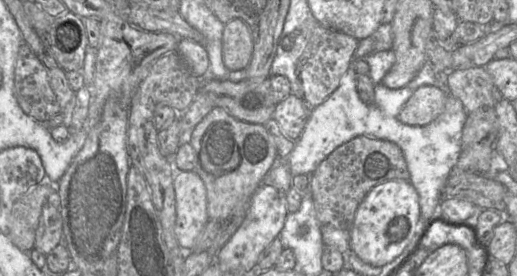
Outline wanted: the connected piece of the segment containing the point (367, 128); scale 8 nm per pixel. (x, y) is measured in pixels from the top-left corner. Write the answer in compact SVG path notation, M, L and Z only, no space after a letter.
M350 67L342 76L339 87L322 104L310 110L305 129L286 158L290 172L292 176L312 175L336 148L361 135L392 141L403 151L410 173L409 181L419 195L422 220L429 222L438 214L443 187L461 154L462 131L468 112L461 100L447 89L445 109L434 121L424 126L404 124L399 121L398 114L414 90L407 86L390 89L376 84L374 103L366 104L357 92L357 76Z

